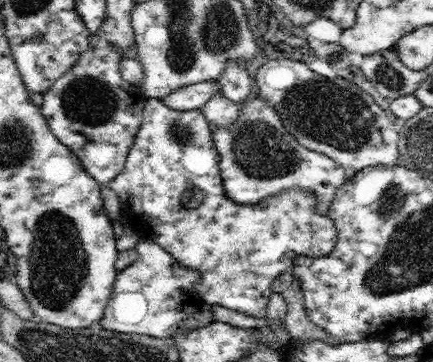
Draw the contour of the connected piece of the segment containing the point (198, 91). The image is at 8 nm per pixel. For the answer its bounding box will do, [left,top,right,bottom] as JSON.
[160,81,221,110]

